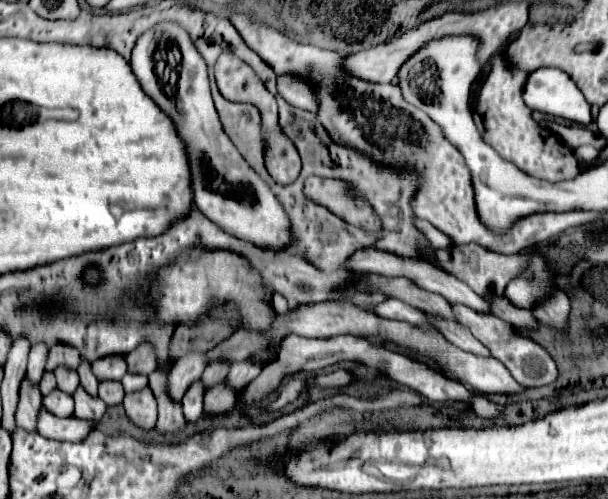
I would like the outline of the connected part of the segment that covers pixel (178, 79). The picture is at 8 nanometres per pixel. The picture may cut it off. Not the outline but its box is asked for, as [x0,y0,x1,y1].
[130,22,290,250]

